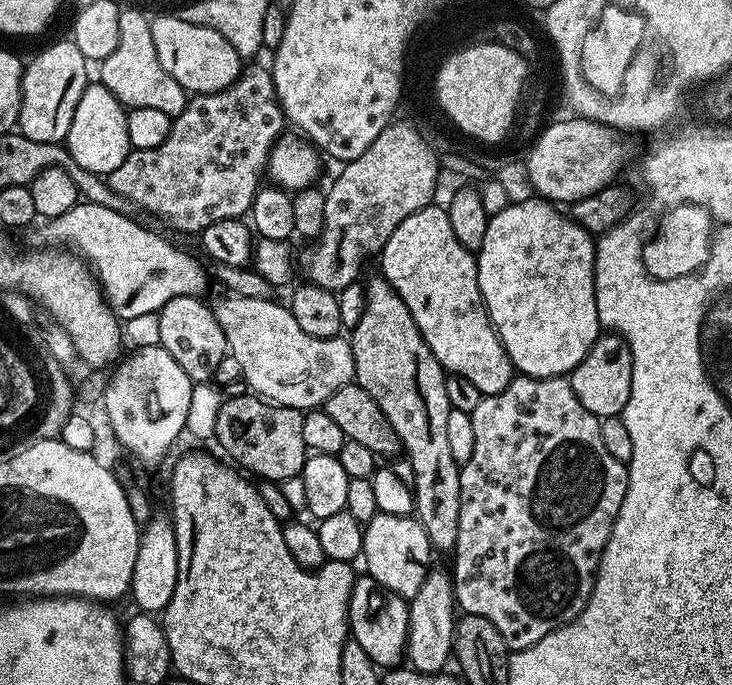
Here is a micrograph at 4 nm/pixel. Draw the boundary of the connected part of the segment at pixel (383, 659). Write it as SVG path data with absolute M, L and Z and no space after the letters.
M357 575L352 587L352 597L348 603L348 626L351 639L356 640L358 646L362 646L362 650L366 650L366 654L370 654L370 658L381 669L391 669L405 659L404 646L408 635L408 604L405 597L395 596L392 592L386 591L373 576Z

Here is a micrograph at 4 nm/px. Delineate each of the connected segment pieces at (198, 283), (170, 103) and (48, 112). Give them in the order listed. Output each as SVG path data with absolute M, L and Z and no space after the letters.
M78 202L66 214L57 220L51 221L48 236L52 240L61 240L64 244L73 244L86 261L87 267L94 273L98 287L103 293L104 301L110 310L121 321L136 320L139 316L148 316L159 313L166 302L179 296L201 297L208 288L208 276L204 268L188 253L180 248L175 248L170 241L143 228L139 219L123 216L118 210L110 210L106 206L98 206L87 202Z
M127 6L121 7L118 18L118 46L114 46L114 54L99 61L98 68L99 83L106 85L110 94L117 96L125 109L147 106L153 110L162 110L162 114L174 118L188 105L189 93L178 82L174 82L174 78L170 78L170 74L162 70L162 62L158 62L158 50L154 50L149 13Z
M64 38L49 48L44 48L32 61L23 65L24 77L20 80L20 113L16 119L19 135L34 142L59 144L67 141L78 98L90 83L89 61L71 38Z

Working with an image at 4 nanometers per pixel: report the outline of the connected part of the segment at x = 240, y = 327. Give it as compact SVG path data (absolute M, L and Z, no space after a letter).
M224 294L211 310L222 326L231 359L236 359L255 395L283 408L319 409L334 390L353 383L356 371L352 345L340 334L312 337L304 333L290 308L274 301Z

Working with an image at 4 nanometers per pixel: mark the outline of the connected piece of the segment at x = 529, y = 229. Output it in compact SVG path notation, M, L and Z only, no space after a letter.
M531 198L532 200L520 200L511 202L500 213L494 213L488 217L486 226L486 238L482 238L482 246L476 256L476 269L478 270L478 286L488 308L488 316L492 319L492 327L500 335L506 354L512 360L513 369L525 376L563 376L567 377L586 358L588 351L594 346L594 342L602 335L602 325L598 318L598 306L596 305L596 240L593 233L587 232L582 226L578 226L571 215L559 212L561 209L555 203L543 198Z

